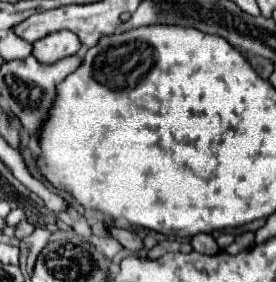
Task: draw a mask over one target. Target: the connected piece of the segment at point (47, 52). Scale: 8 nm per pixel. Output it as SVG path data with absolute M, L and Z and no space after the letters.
M54 31L40 41L32 43L32 55L42 63L54 63L68 55L76 55L82 47L80 39L72 31Z

